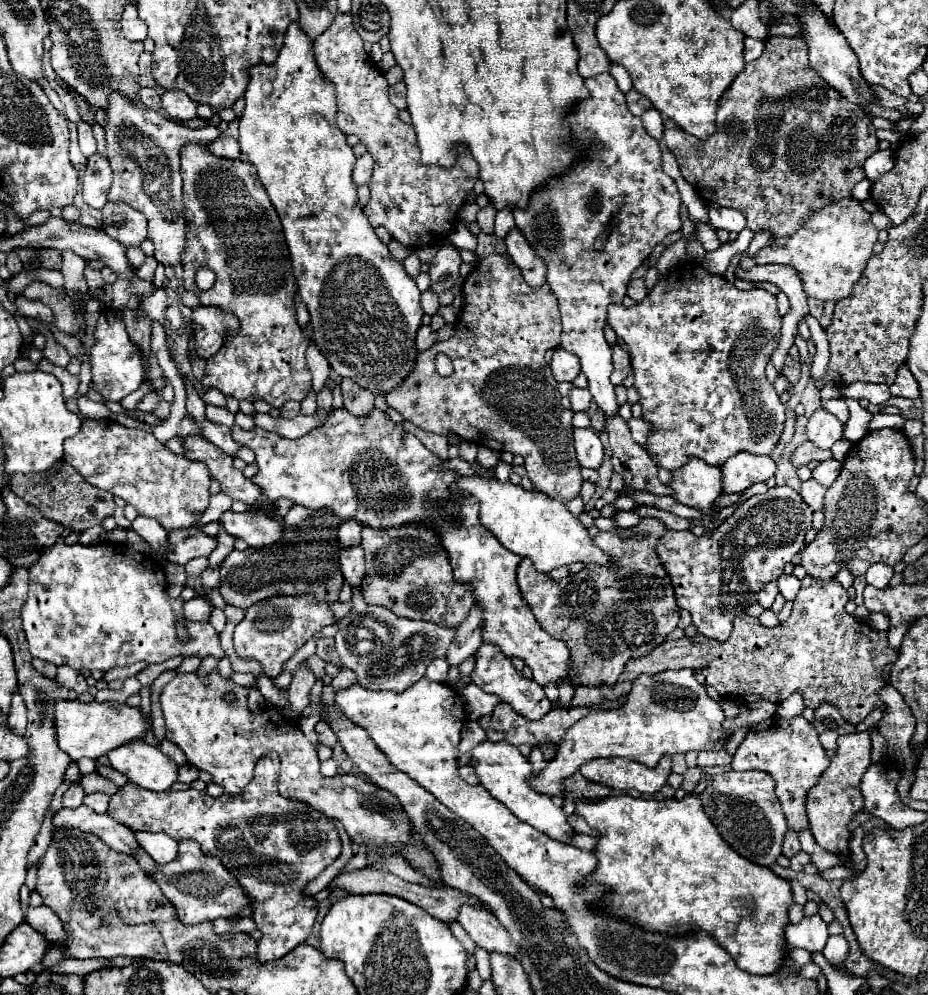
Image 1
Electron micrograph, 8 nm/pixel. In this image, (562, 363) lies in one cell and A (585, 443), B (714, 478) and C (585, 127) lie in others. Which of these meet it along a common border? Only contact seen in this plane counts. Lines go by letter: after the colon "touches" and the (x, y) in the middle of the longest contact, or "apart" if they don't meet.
A: apart
B: apart
C: touches (574, 355)

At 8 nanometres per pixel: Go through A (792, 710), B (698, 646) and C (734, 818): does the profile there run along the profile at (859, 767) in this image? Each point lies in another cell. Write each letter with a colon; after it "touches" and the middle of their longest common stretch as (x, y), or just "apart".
A: apart
B: touches (842, 735)
C: apart

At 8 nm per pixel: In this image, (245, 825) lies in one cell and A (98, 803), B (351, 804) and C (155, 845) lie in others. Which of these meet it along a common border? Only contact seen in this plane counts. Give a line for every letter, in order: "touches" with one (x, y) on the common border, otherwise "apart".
A: touches (108, 804)
B: touches (276, 783)
C: touches (157, 832)

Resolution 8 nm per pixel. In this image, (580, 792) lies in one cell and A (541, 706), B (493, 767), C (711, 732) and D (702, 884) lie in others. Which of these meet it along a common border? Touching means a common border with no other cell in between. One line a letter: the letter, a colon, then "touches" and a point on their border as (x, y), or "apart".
A: apart
B: touches (564, 811)
C: touches (567, 778)
D: touches (588, 800)

